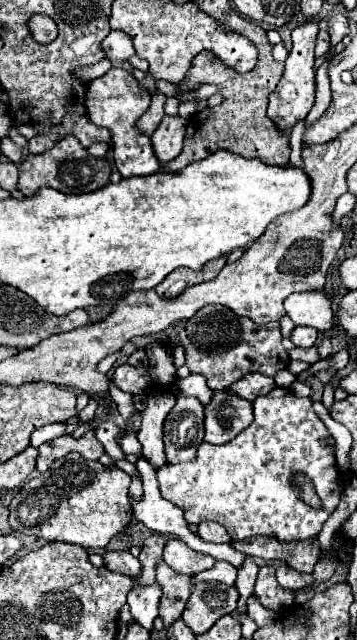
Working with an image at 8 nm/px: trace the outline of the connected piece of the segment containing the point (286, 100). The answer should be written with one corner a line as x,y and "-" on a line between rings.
307,22
303,26
297,26
291,34
293,48
285,60
283,76
269,96
269,108
267,116
279,126
279,128
291,128
299,118
305,118
315,102
315,68
313,68
313,48
315,48
315,36
319,32
317,22

